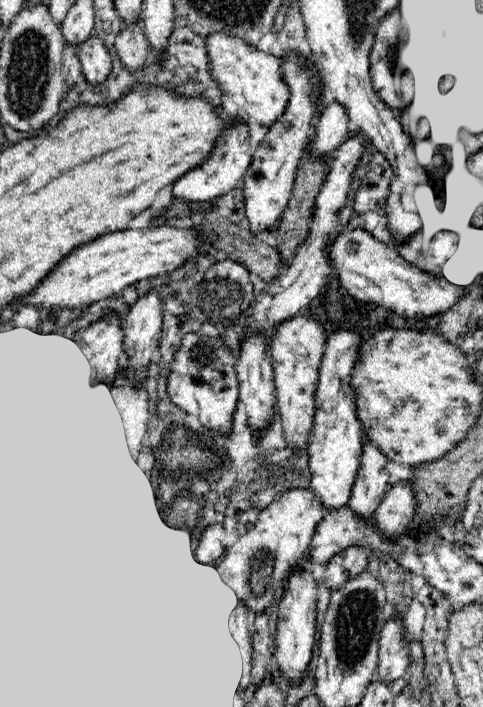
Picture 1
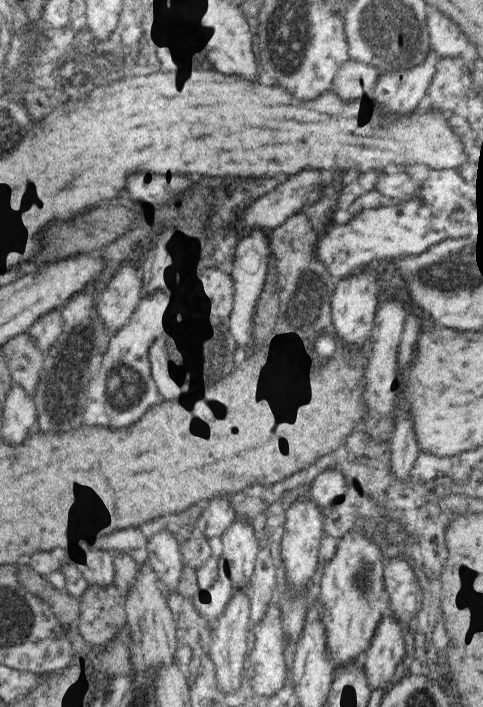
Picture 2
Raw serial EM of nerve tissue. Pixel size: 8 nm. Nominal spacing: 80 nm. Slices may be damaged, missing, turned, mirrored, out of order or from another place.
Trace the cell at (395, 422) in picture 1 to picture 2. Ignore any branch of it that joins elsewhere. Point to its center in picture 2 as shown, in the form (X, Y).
(461, 389)

